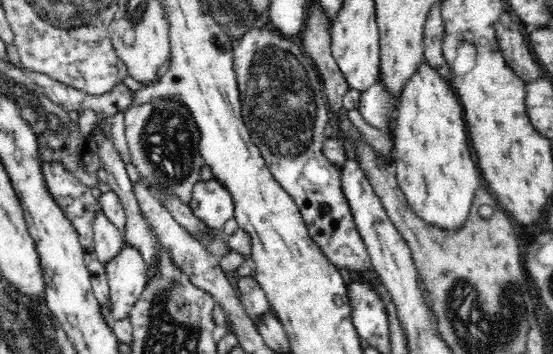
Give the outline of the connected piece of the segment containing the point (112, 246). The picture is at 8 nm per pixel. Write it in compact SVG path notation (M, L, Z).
M102 209L98 210L92 218L92 231L95 259L106 264L121 248L125 232L118 229Z

